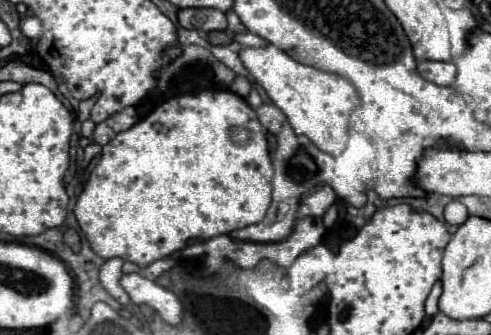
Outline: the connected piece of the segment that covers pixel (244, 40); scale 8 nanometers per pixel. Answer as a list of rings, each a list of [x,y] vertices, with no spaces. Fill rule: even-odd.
[[[246,32],[246,34],[236,34],[234,38],[236,38],[242,46],[254,46],[254,48],[258,48],[258,46],[266,46],[266,44],[268,44],[264,38],[260,38],[260,36],[252,34],[252,32]]]

